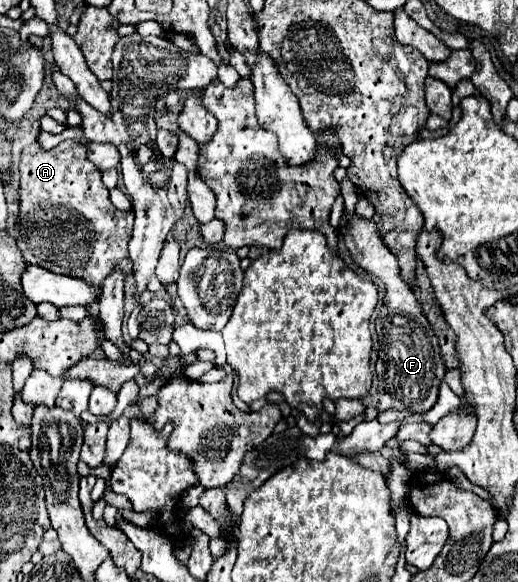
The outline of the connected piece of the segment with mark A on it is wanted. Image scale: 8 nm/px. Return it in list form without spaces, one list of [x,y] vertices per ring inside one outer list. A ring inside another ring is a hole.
[[[67,139],[63,141],[61,145],[57,145],[55,149],[51,151],[45,151],[41,149],[37,143],[25,147],[21,151],[21,161],[19,161],[19,173],[21,173],[21,179],[19,179],[19,217],[17,217],[17,247],[23,255],[23,259],[29,263],[29,265],[39,265],[43,269],[49,269],[53,273],[61,273],[61,275],[75,275],[75,277],[81,277],[81,279],[87,279],[87,283],[95,283],[97,287],[103,283],[103,279],[115,269],[115,267],[121,267],[125,269],[125,273],[131,271],[131,257],[129,257],[129,251],[127,251],[127,243],[131,239],[131,227],[133,227],[133,219],[135,219],[135,213],[133,211],[121,211],[117,209],[111,199],[109,199],[109,191],[107,187],[103,185],[101,181],[101,171],[87,159],[85,155],[85,147],[73,139]]]

